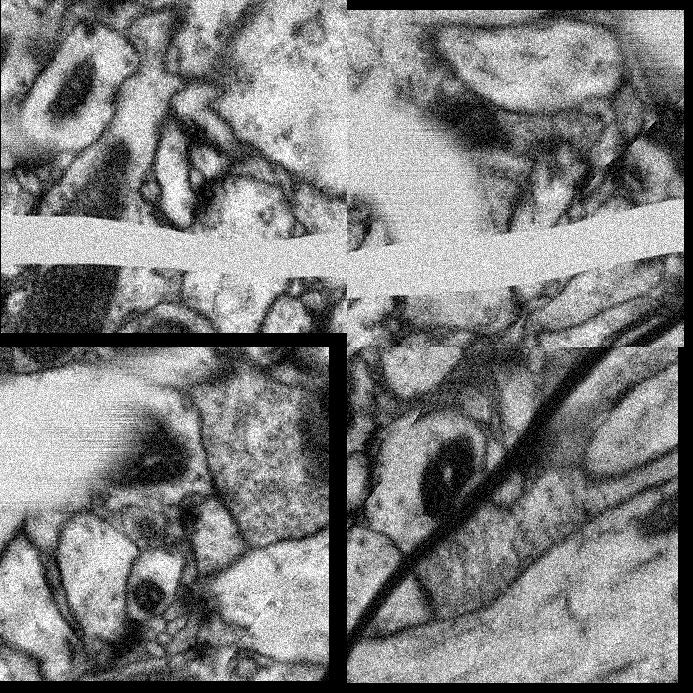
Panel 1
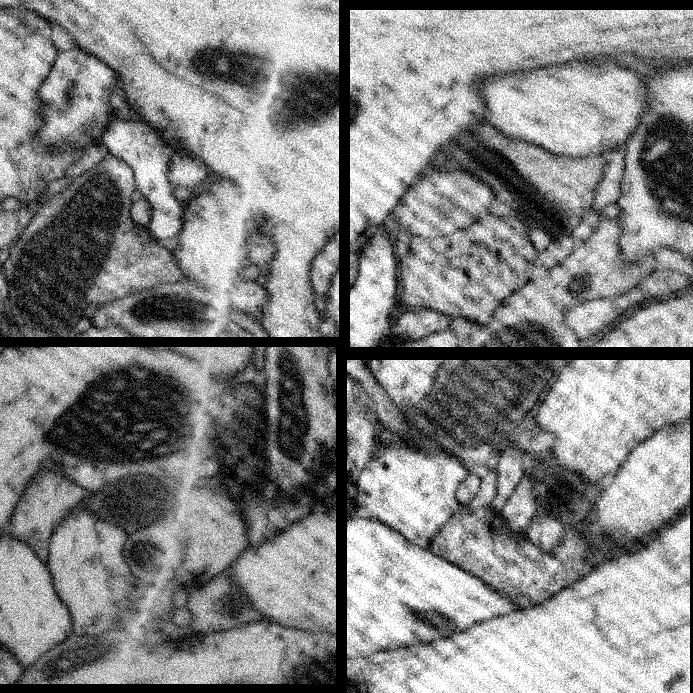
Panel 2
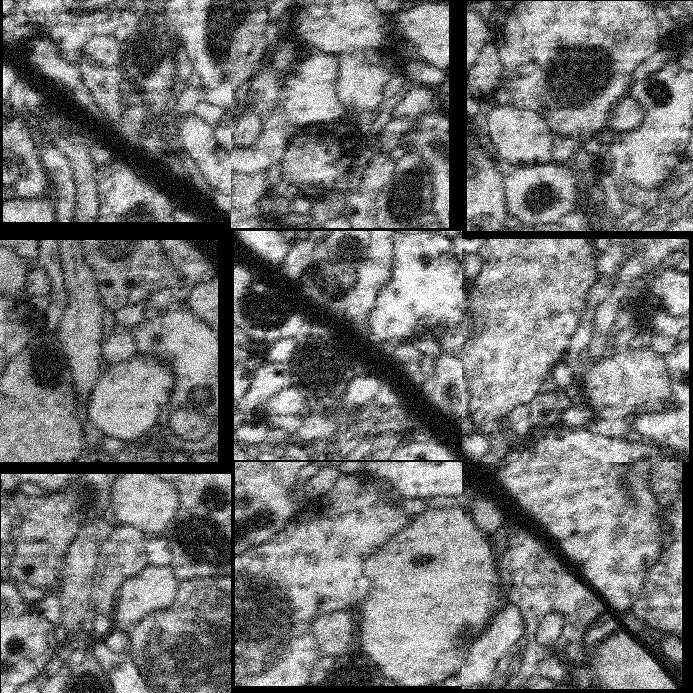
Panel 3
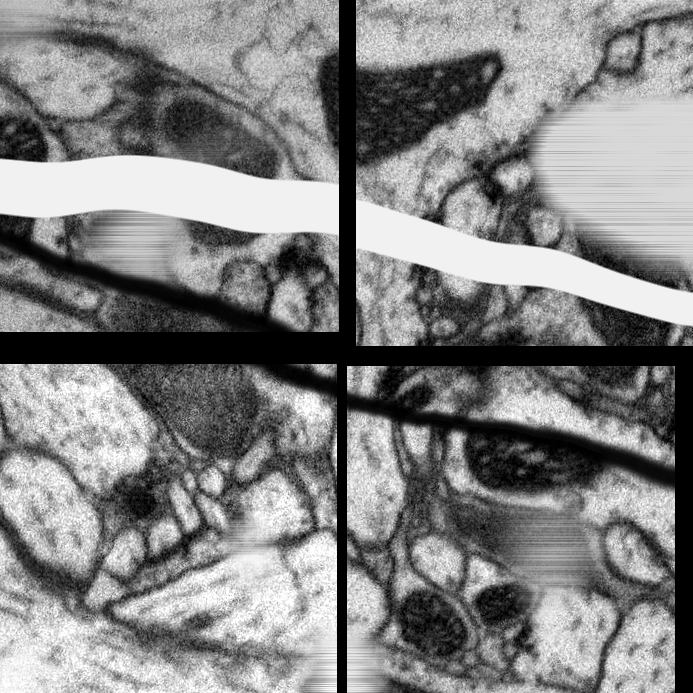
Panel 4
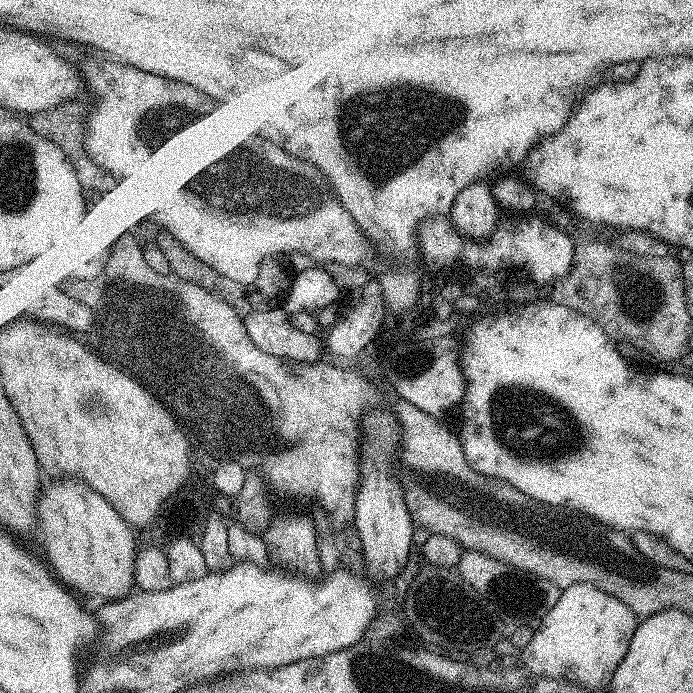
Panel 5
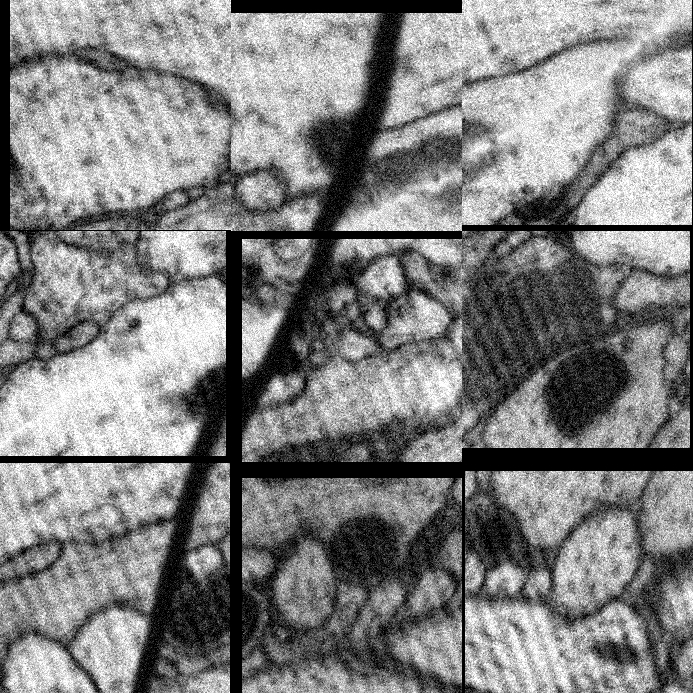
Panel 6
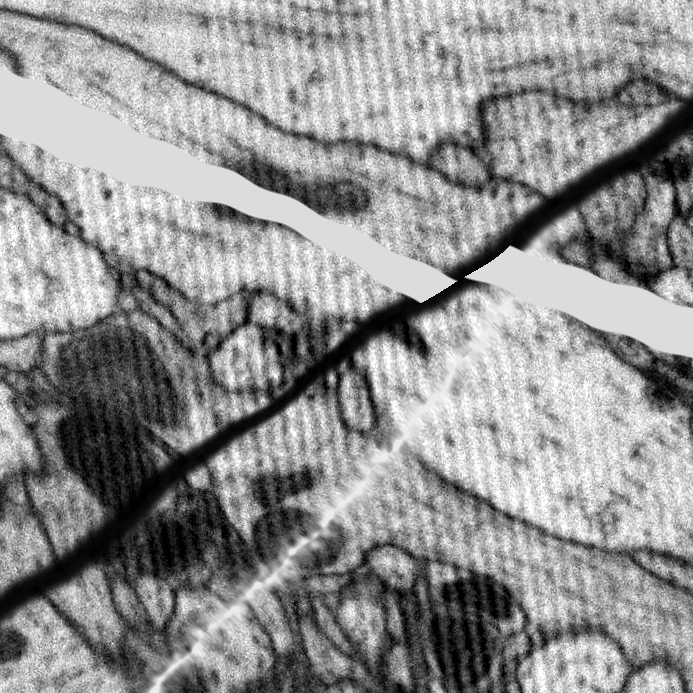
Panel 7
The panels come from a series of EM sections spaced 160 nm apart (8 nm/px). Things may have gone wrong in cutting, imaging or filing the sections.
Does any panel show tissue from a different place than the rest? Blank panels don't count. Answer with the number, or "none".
3

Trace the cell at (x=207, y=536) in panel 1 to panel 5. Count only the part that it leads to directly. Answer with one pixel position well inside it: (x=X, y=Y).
(x=441, y=551)

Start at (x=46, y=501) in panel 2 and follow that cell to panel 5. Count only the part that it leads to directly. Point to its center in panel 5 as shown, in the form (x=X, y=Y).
(x=655, y=550)

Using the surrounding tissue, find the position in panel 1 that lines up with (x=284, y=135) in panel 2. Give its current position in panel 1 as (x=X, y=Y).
(x=308, y=97)

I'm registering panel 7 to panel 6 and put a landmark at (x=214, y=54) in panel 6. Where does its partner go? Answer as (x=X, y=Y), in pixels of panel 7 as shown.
(x=532, y=61)

